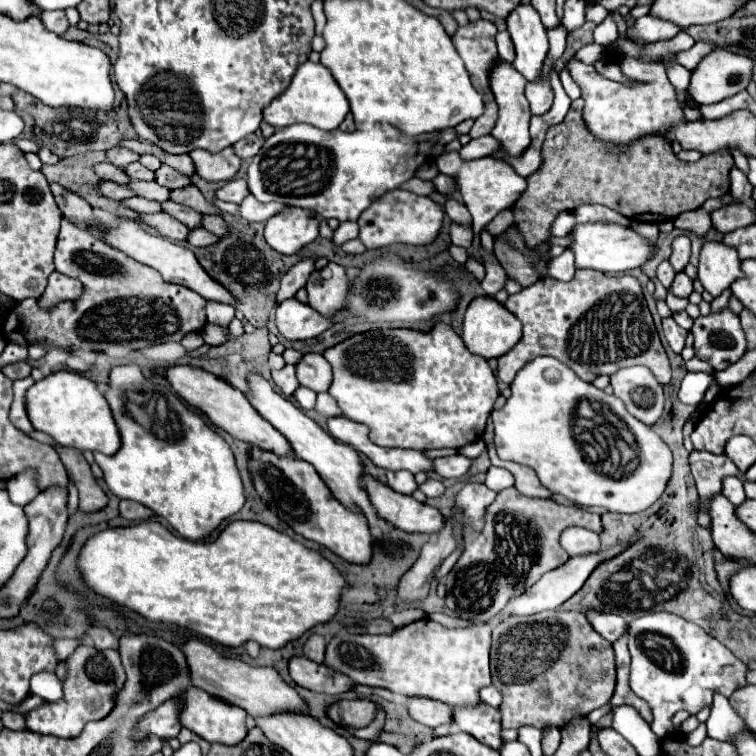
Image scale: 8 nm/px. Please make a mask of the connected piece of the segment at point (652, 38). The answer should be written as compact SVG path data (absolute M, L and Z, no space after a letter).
M643 16L637 20L633 28L629 28L629 38L641 38L645 42L657 42L657 40L671 40L681 32L681 28L673 22L665 22L657 16Z

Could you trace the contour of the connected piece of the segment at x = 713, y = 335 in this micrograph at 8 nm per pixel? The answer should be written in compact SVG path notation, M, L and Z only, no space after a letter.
M725 308L719 314L697 318L691 328L695 336L695 356L709 362L713 370L725 370L735 364L747 350L745 332L739 316Z

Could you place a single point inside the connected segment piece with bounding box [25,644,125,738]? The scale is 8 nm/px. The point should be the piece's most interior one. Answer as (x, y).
(94, 677)

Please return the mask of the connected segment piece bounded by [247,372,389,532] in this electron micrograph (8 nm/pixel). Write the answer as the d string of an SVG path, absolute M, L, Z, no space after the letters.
M249 372L247 374L247 384L249 384L249 390L247 390L247 398L251 402L251 406L267 420L271 422L273 428L277 428L285 438L287 442L291 444L291 450L295 456L307 460L315 470L317 474L321 476L321 480L327 484L327 488L333 492L333 496L343 502L345 506L357 506L363 510L363 514L367 516L369 520L369 526L381 526L381 530L385 532L389 528L389 524L385 520L379 520L367 494L361 490L359 486L359 480L361 480L361 474L365 472L357 452L353 448L349 448L347 444L341 444L337 442L331 434L327 434L315 420L311 420L303 410L295 408L295 404L291 404L287 398L283 398L281 394L277 394L271 384L261 376L261 374L255 374L255 372Z

